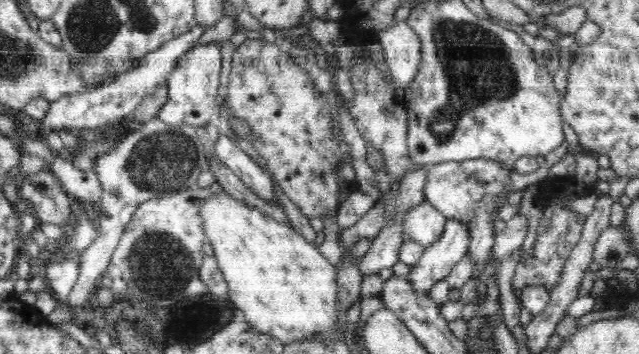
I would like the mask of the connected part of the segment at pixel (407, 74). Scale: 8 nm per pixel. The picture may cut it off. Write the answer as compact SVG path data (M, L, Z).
M405 22L387 26L379 34L384 60L398 88L405 88L415 78L421 62L422 44L419 35Z

